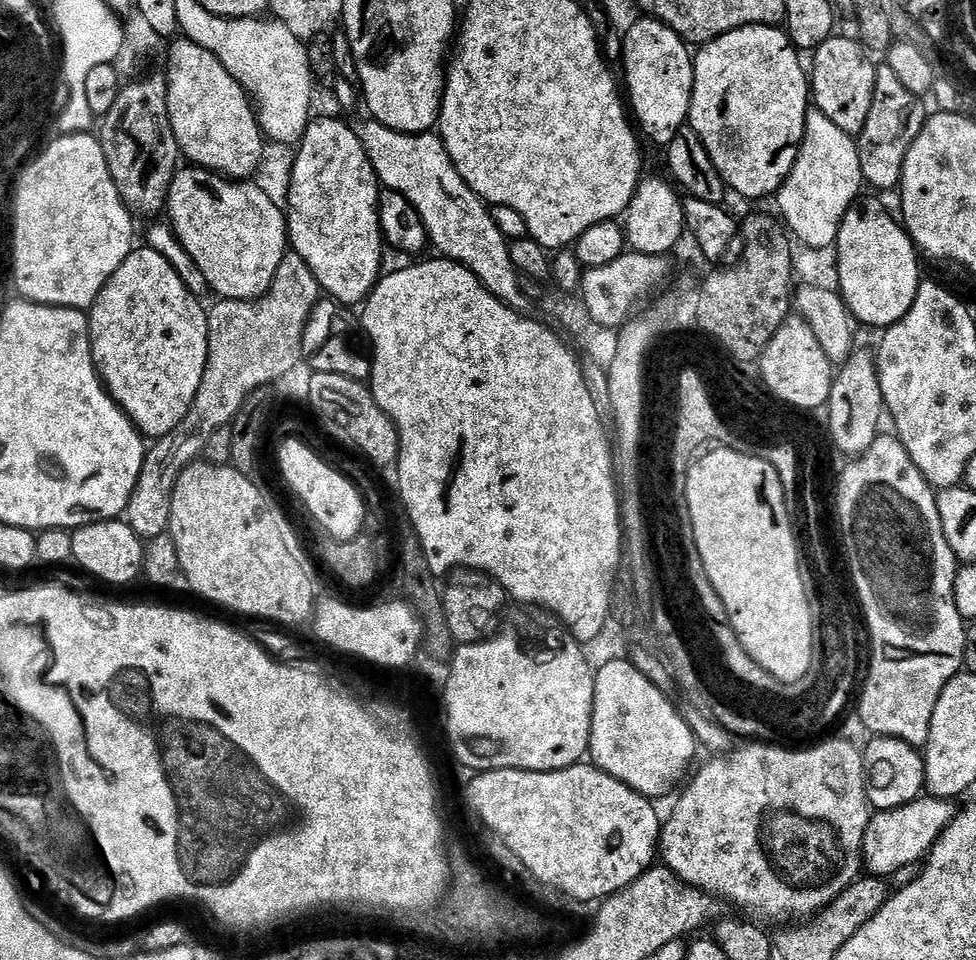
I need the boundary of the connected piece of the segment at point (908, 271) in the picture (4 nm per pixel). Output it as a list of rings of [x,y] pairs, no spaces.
[[[864,198],[853,202],[839,226],[834,245],[838,258],[835,258],[834,266],[838,270],[839,293],[853,319],[860,320],[866,326],[884,330],[900,321],[916,301],[917,288],[922,279],[918,262],[920,254],[903,225],[884,210],[883,202],[876,198]]]

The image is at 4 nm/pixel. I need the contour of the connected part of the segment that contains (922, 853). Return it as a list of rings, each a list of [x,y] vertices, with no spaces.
[[[921,796],[902,807],[877,811],[864,835],[865,867],[873,877],[890,875],[927,859],[941,834],[952,824],[958,813],[951,799]]]

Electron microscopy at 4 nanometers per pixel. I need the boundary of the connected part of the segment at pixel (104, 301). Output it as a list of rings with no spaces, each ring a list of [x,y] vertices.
[[[147,246],[137,247],[122,262],[122,266],[118,266],[118,270],[108,281],[104,283],[104,288],[98,294],[98,298],[92,303],[90,311],[87,313],[88,331],[92,338],[92,358],[96,362],[96,367],[102,377],[103,383],[106,385],[117,404],[124,409],[124,413],[135,422],[137,428],[145,437],[157,436],[163,438],[183,422],[188,411],[190,411],[195,395],[202,383],[203,372],[207,366],[207,322],[208,314],[203,304],[197,297],[192,296],[190,290],[182,282],[182,278],[174,270],[174,266],[170,264],[158,251]]]

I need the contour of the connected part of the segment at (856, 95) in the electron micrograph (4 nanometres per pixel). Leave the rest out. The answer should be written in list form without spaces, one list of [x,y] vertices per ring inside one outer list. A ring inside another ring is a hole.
[[[831,35],[811,53],[810,100],[840,131],[856,138],[866,126],[867,114],[876,92],[877,65],[859,39]]]

